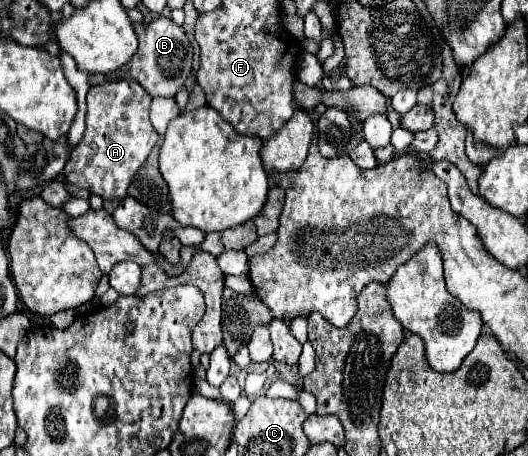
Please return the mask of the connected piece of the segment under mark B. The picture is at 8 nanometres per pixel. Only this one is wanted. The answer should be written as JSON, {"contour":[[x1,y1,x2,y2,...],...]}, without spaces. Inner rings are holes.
{"contour":[[158,17,148,25,134,25,138,35,138,51,130,65,124,65,122,77,136,79,152,97,174,97,192,69,192,45,180,25,168,17]]}

